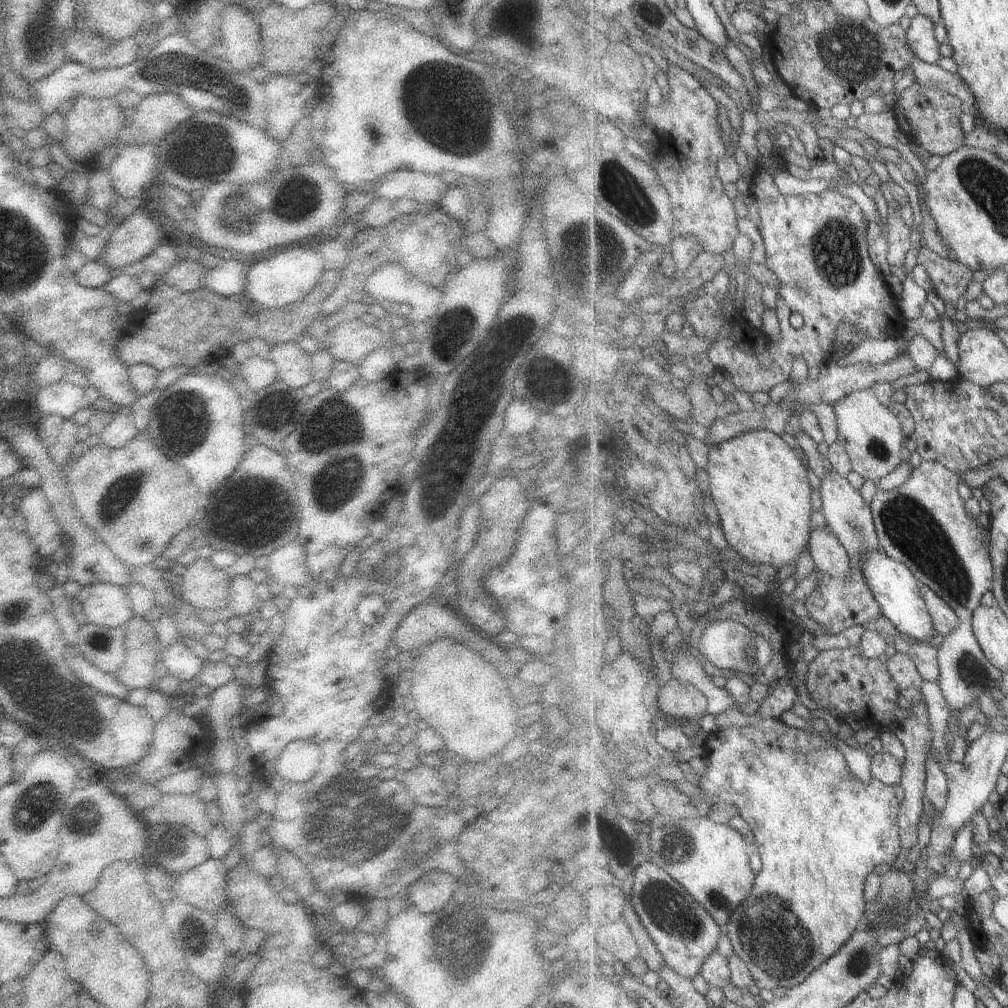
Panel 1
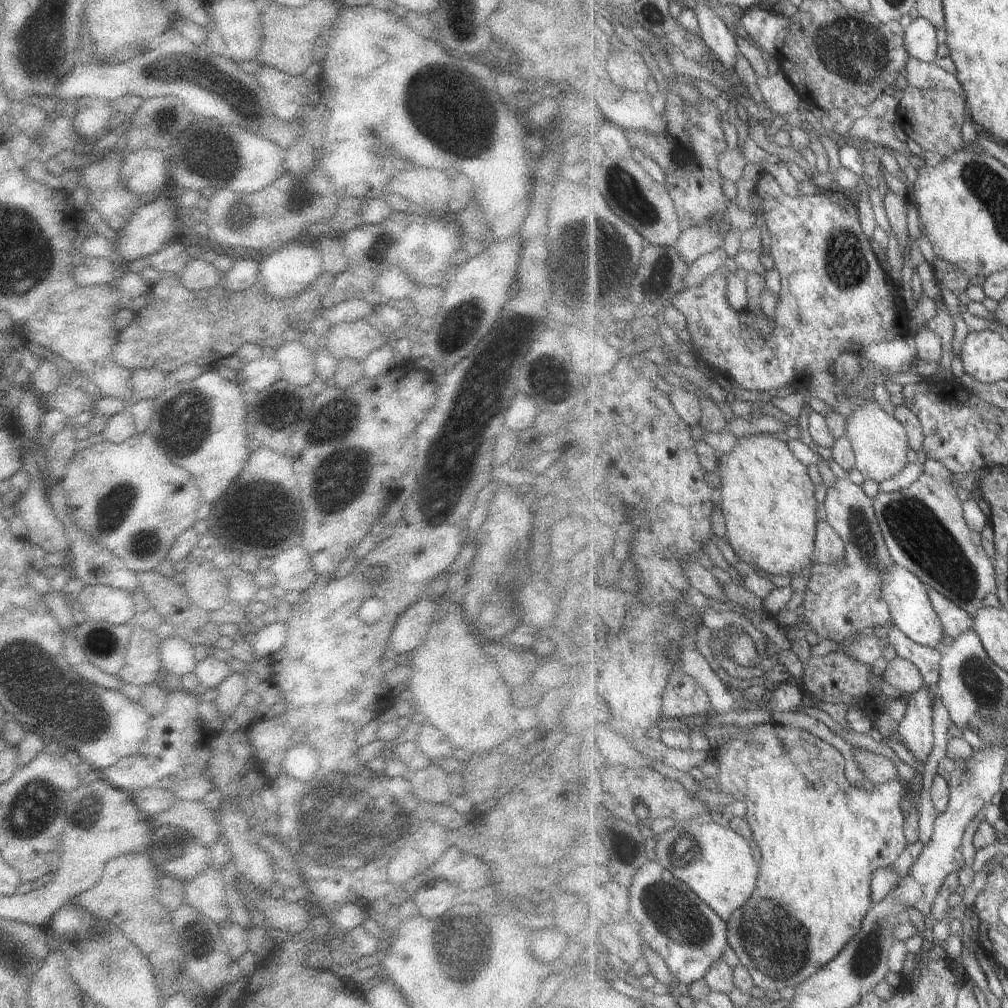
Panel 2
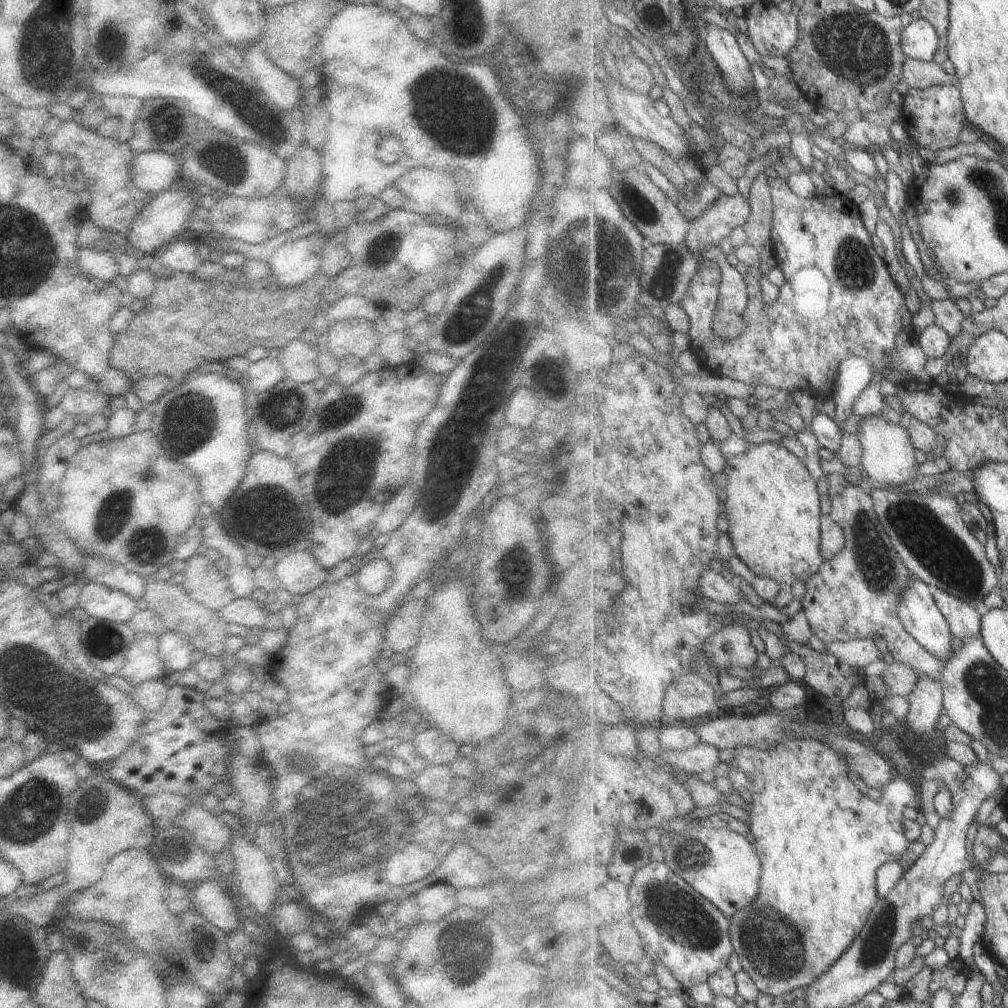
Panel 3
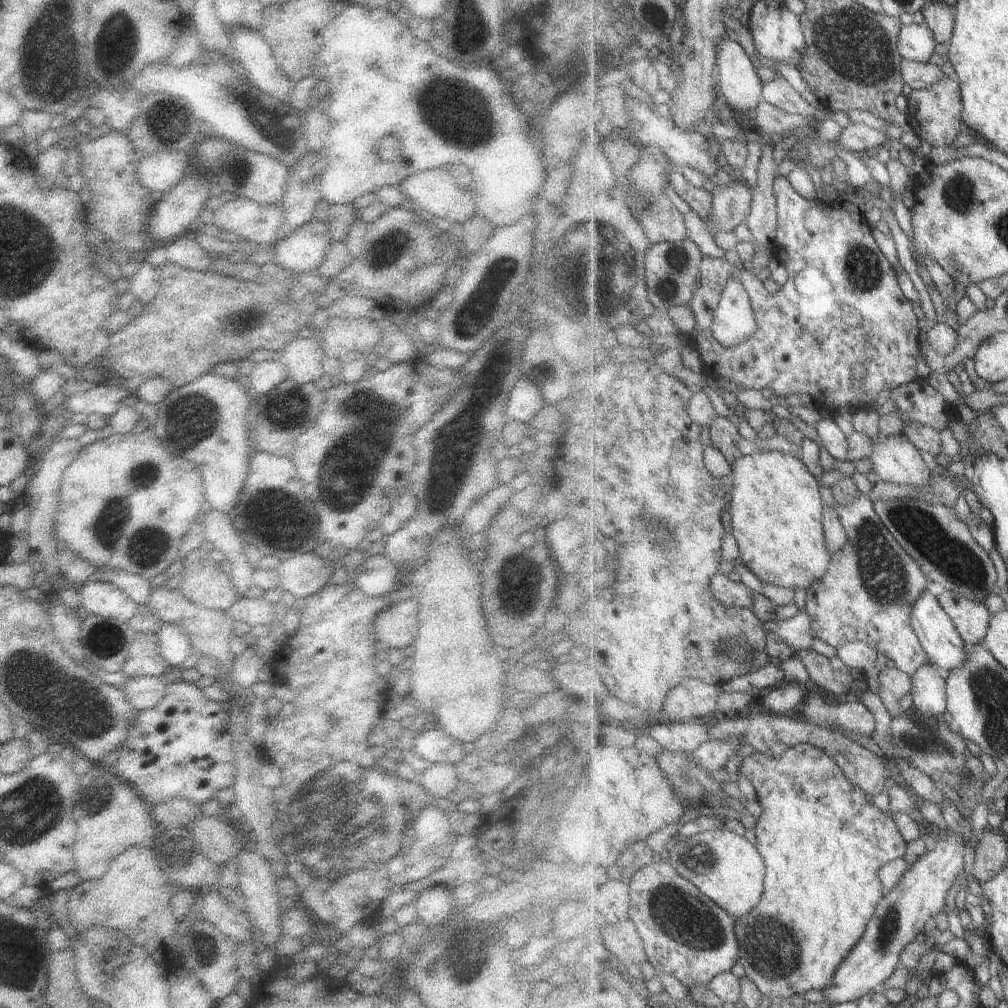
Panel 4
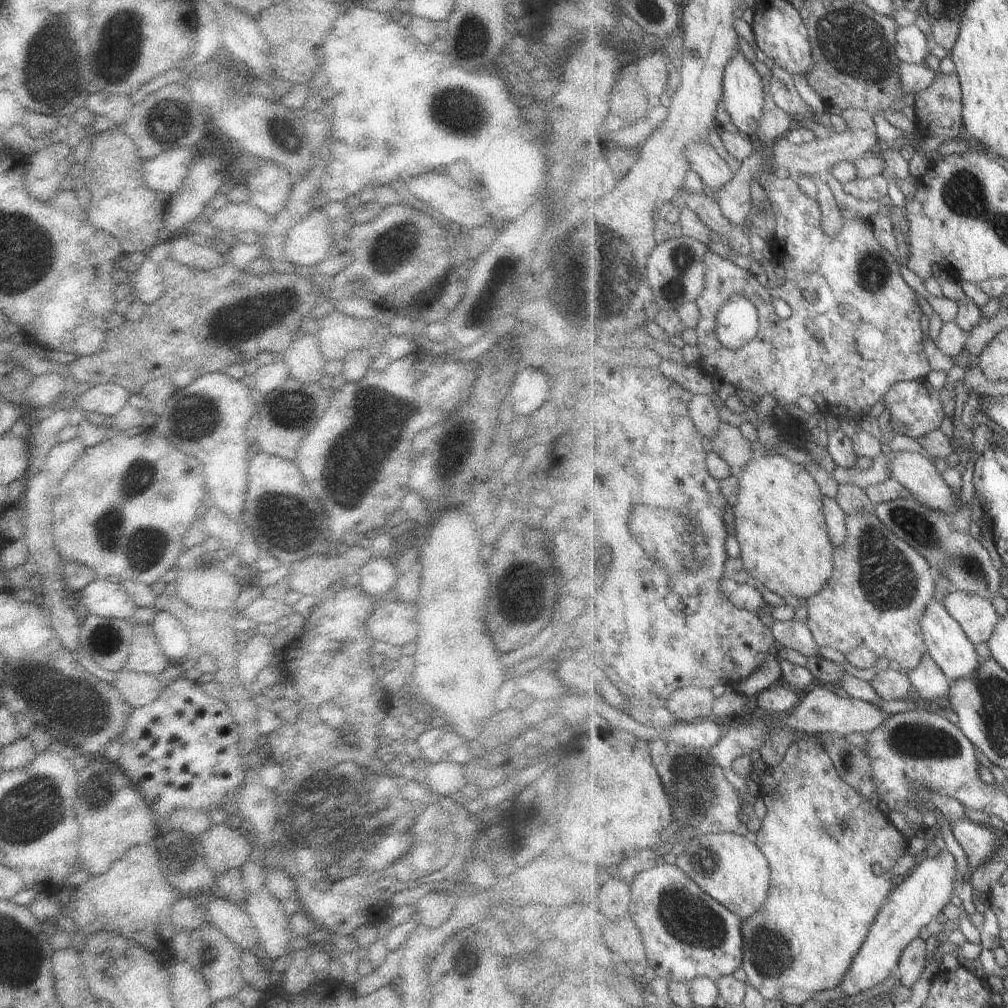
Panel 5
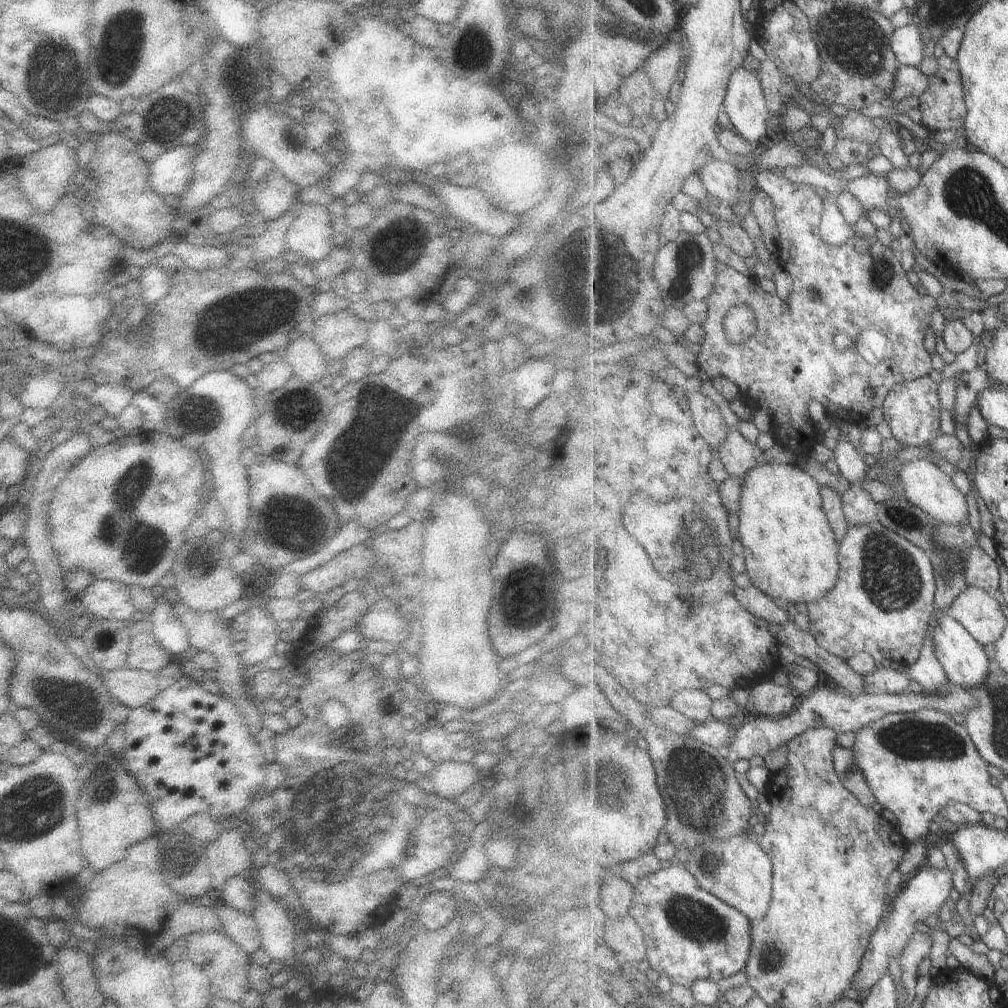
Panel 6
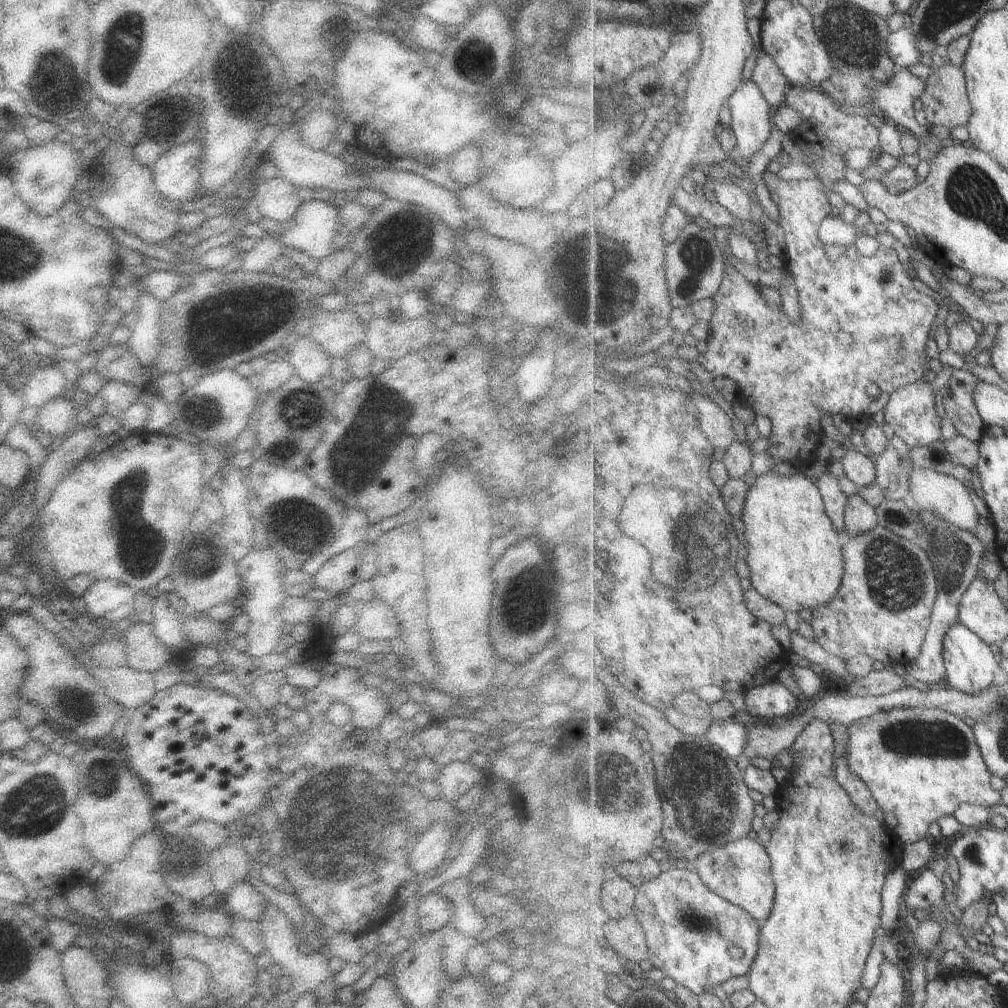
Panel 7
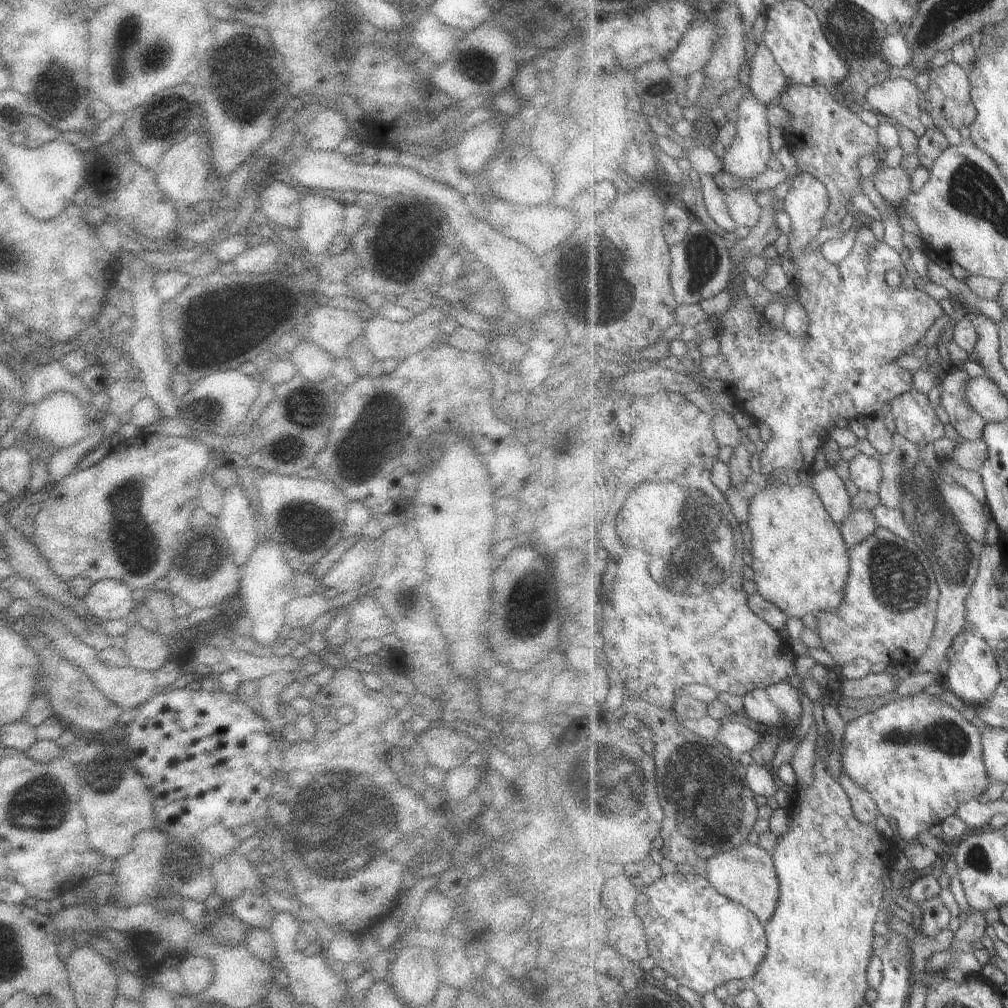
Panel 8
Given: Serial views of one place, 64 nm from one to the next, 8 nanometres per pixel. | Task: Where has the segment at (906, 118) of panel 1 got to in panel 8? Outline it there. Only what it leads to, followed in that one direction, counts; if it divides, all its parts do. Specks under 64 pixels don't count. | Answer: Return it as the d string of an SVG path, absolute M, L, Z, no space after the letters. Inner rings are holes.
M953 61L933 69L929 74L928 89L922 94L926 102L926 112L930 114L934 126L951 126L956 129L971 126L975 122L978 110L972 99L972 81L968 71Z

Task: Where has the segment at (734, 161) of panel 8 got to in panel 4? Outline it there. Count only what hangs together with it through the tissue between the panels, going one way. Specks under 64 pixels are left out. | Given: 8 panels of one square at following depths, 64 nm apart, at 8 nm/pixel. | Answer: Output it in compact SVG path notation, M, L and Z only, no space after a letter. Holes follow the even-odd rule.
M721 38L721 42L717 42L717 54L719 61L717 62L719 77L717 78L718 87L723 98L729 104L729 108L735 113L734 124L741 128L755 127L755 115L757 106L761 103L761 92L764 90L764 84L755 70L751 58L747 56L747 52L741 48L739 42L730 40L729 38Z

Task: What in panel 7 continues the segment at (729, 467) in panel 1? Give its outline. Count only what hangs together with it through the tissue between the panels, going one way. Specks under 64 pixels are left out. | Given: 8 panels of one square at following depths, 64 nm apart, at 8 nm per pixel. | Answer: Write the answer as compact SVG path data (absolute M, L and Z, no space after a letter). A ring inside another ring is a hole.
M770 472L756 475L756 481L746 498L742 520L747 540L749 578L752 587L765 598L778 604L785 612L801 612L805 608L813 611L818 606L828 605L836 597L845 576L844 546L850 536L838 531L832 518L829 518L824 498L815 481L801 473L791 478L773 476Z

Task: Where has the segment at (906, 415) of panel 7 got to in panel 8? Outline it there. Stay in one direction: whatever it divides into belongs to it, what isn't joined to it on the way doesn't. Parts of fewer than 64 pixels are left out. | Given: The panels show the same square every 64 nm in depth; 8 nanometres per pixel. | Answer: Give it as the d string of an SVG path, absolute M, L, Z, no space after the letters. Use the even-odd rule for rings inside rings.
M912 388L891 400L889 412L895 420L895 432L911 442L931 443L945 436L945 426L931 408L927 393Z

